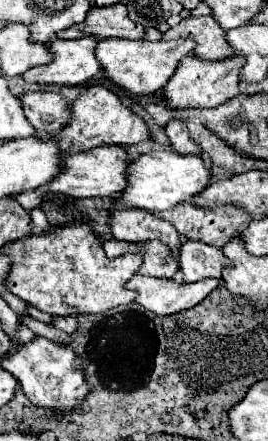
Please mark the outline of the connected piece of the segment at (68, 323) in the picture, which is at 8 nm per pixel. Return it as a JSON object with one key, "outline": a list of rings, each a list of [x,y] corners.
{"outline":[[[57,316],[57,318],[53,318],[53,326],[59,328],[59,330],[63,330],[63,332],[67,332],[67,334],[73,334],[77,330],[77,320],[69,318],[69,316],[67,318]]]}

